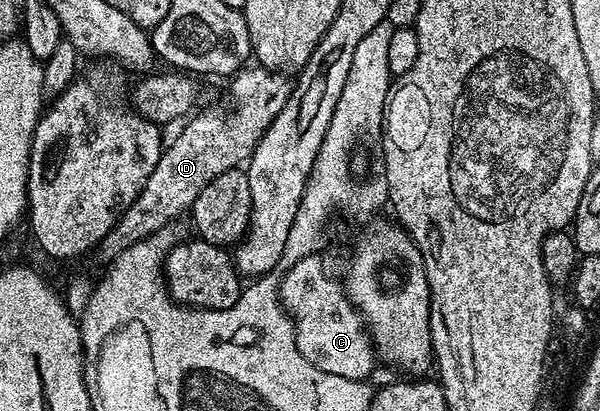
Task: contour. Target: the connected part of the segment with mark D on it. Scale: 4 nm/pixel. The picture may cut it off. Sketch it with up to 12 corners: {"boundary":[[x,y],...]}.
{"boundary":[[248,64],[235,110],[188,117],[145,188],[103,237],[113,260],[242,167],[292,79]]}

